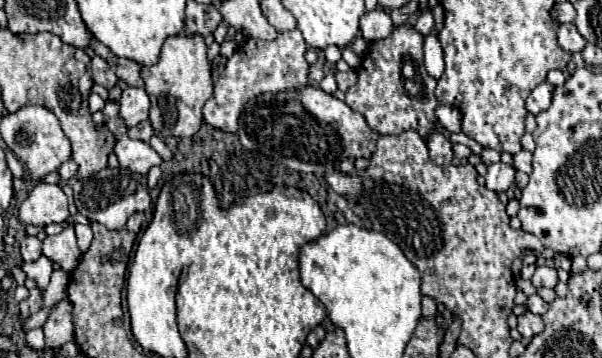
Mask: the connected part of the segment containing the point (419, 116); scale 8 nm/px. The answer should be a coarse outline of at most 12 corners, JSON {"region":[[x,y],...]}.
{"region":[[408,25],[374,41],[368,77],[346,103],[380,135],[430,135],[450,165],[452,145],[432,127],[436,79],[424,37]]}

